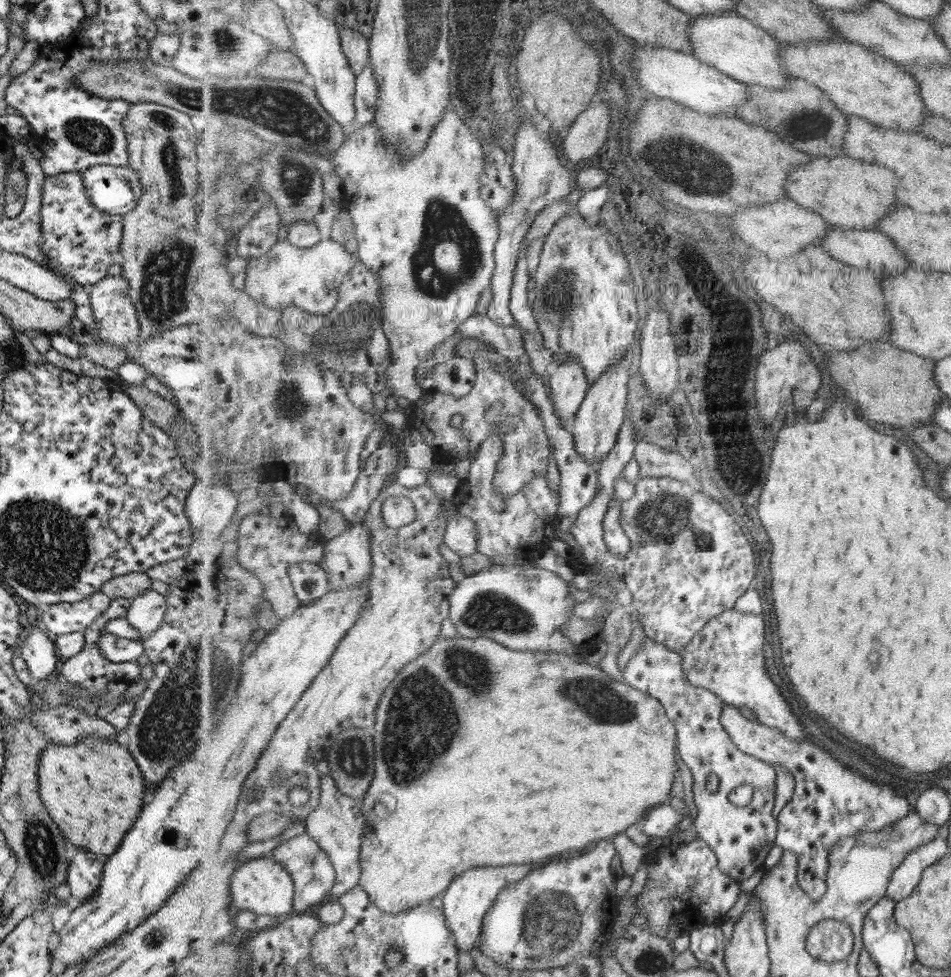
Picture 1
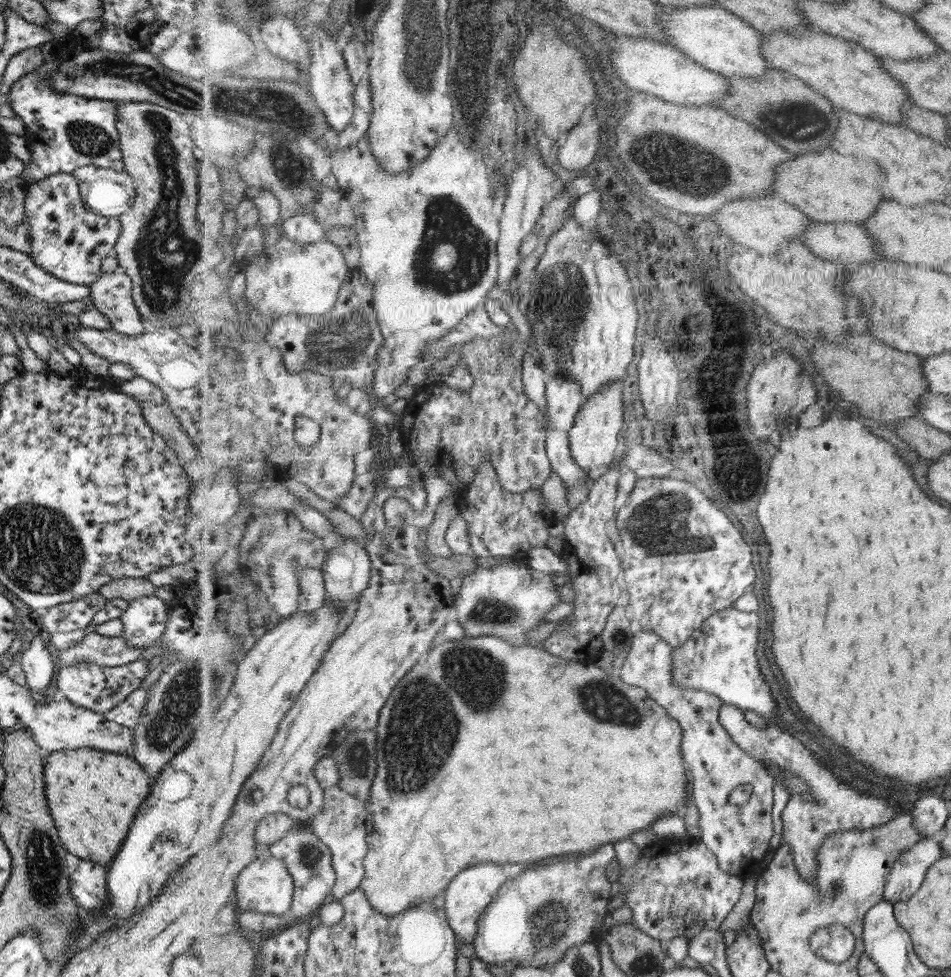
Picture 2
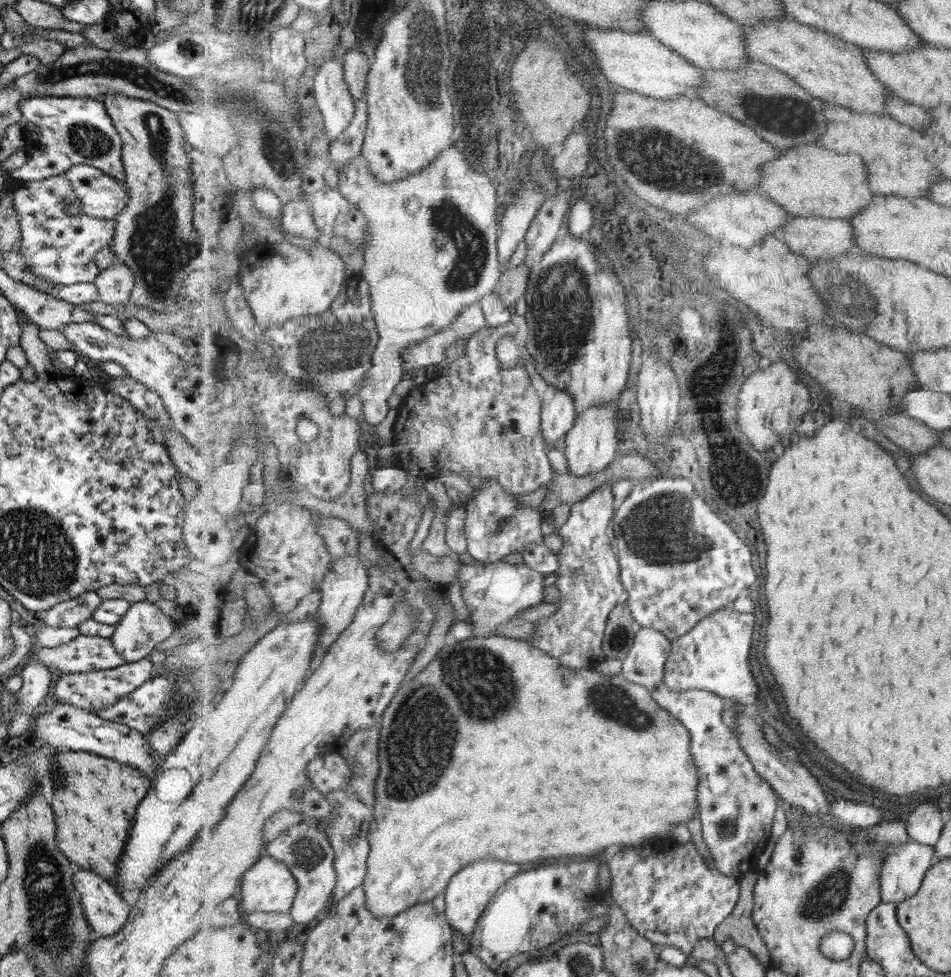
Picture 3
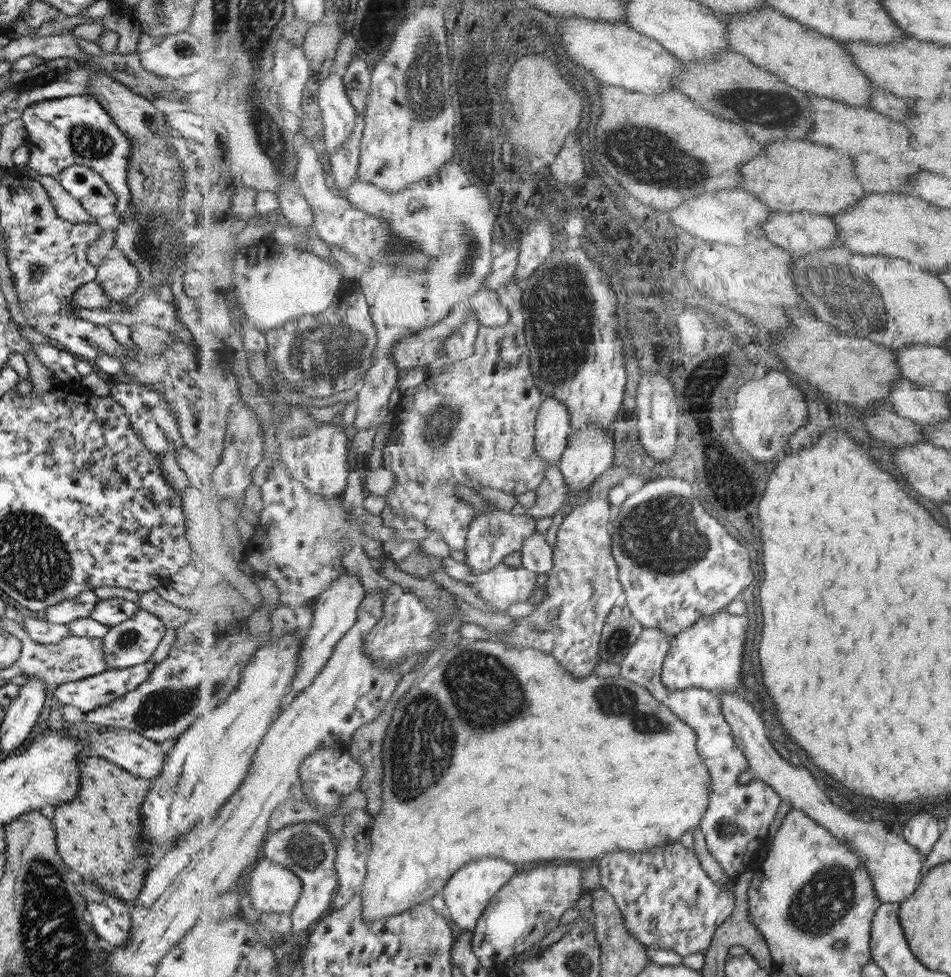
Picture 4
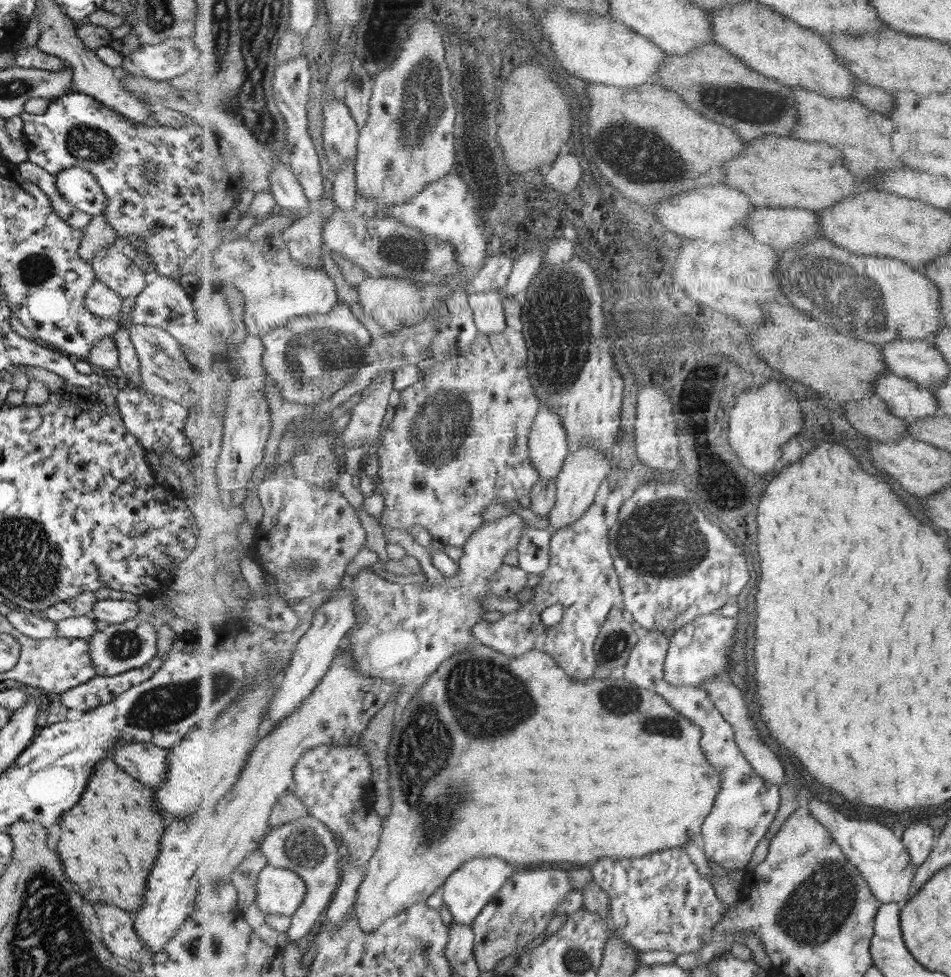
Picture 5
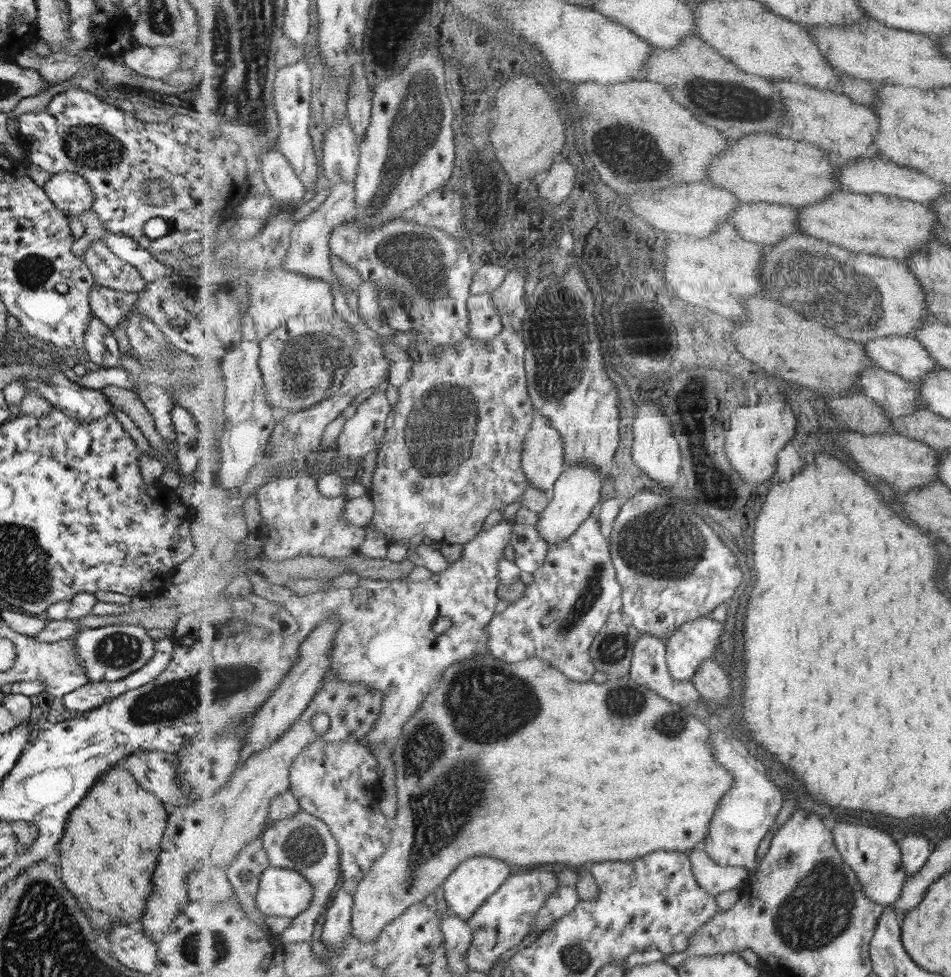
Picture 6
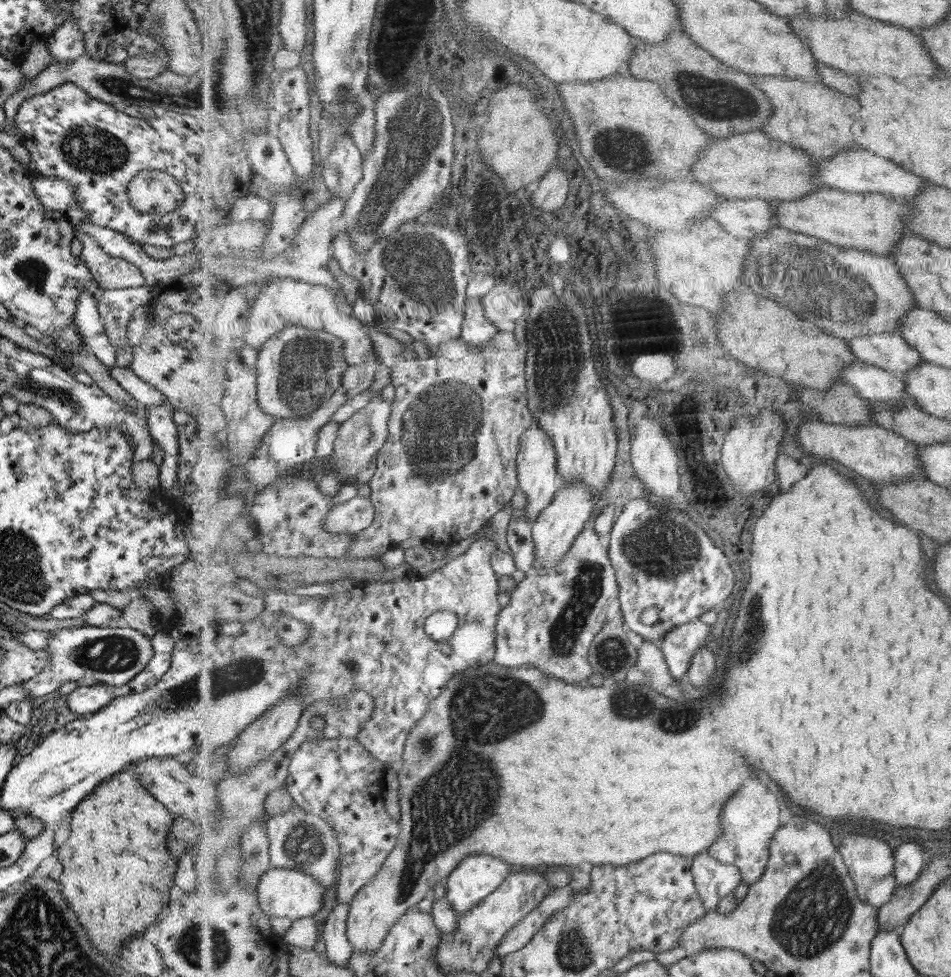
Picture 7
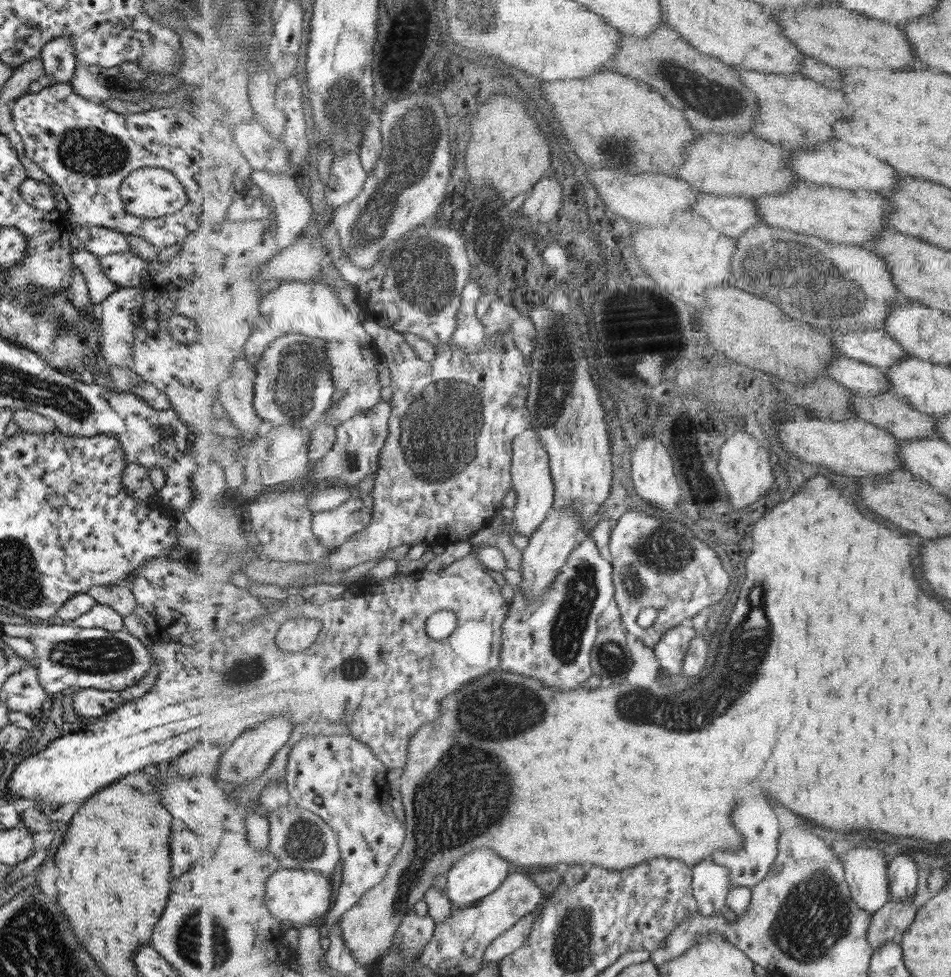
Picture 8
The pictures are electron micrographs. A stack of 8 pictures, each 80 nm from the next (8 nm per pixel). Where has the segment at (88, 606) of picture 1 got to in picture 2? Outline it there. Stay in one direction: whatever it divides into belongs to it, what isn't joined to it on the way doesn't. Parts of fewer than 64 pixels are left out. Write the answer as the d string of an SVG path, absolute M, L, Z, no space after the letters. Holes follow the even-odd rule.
M91 593L77 600L50 606L40 612L41 629L49 633L86 630L102 603L99 593Z

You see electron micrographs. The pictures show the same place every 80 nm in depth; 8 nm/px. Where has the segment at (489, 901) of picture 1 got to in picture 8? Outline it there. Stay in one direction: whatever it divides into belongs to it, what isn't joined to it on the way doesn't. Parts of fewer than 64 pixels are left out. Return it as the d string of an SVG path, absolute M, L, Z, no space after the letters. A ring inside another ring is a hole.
M489 848L468 854L446 875L445 889L458 908L471 908L492 895L511 872L511 864Z

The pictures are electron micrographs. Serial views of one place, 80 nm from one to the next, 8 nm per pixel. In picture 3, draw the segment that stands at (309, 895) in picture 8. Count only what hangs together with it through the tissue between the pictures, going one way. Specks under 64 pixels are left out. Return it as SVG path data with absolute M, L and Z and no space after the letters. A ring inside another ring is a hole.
M264 854L247 872L241 881L234 908L245 908L247 912L289 912L292 910L299 884L287 864L271 855Z

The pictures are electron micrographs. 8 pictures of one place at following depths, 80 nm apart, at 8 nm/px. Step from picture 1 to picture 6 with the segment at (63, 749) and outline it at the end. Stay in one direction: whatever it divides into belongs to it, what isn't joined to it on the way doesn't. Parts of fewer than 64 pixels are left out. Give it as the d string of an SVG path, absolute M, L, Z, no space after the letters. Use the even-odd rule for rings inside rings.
M113 765L109 767L105 772L102 772L99 780L95 781L85 794L85 798L69 812L67 816L67 822L63 827L63 832L61 838L56 844L58 849L58 867L59 867L59 876L65 884L65 888L77 898L77 904L79 908L89 908L91 914L87 914L91 926L95 926L97 930L107 930L107 934L110 931L110 926L113 923L125 923L131 924L133 927L138 927L140 918L142 917L146 902L148 901L150 892L151 892L151 872L153 872L153 866L157 862L157 856L159 854L161 837L164 833L164 828L166 827L166 819L169 815L168 807L165 806L153 793L147 792L144 788L141 788L137 781L130 775L129 771L126 771L120 765Z

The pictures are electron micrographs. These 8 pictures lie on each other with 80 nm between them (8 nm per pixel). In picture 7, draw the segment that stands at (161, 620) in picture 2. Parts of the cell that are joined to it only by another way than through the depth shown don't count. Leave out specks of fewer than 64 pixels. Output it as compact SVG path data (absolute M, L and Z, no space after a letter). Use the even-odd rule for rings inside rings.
M89 625L75 627L74 629L62 627L61 629L52 630L52 632L50 632L50 639L43 649L47 649L50 652L50 664L48 664L47 669L43 669L41 673L37 674L37 677L25 680L23 684L21 684L23 691L25 691L31 699L56 692L57 688L67 681L75 682L77 686L83 687L103 685L115 686L115 688L117 688L119 686L125 686L133 676L136 676L145 668L153 654L151 640L133 628L101 628Z

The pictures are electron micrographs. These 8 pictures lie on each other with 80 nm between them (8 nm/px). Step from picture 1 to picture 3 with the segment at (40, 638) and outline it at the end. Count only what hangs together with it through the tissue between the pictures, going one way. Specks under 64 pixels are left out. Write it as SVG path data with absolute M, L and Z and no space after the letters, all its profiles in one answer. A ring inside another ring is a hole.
M37 659L25 661L19 674L23 682L15 694L15 715L10 718L5 739L16 738L26 733L31 726L31 717L37 714L37 707L47 694L51 682L47 668Z

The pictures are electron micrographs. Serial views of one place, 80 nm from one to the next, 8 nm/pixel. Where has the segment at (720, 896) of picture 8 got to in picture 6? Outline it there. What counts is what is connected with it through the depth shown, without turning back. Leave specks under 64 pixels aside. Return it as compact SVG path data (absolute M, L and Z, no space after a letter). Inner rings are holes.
M704 842L692 848L689 853L692 860L692 869L697 880L699 880L699 884L713 896L734 888L742 889L745 882L751 878L748 868L717 864L705 850Z

